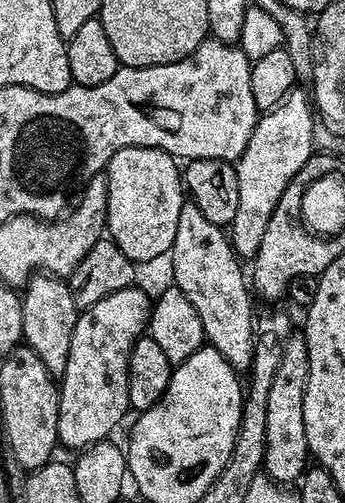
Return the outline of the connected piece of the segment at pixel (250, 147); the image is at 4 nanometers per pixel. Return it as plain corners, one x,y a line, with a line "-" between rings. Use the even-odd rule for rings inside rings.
300,87
293,88
272,109
257,120
254,135
246,143
239,161
235,162
238,175
238,211
230,226
230,240
236,256
241,259
255,258
258,247
262,247
262,235
270,224
270,215
278,207
278,199
288,184
302,171
302,167
314,156
314,131
318,124
314,112
314,101

